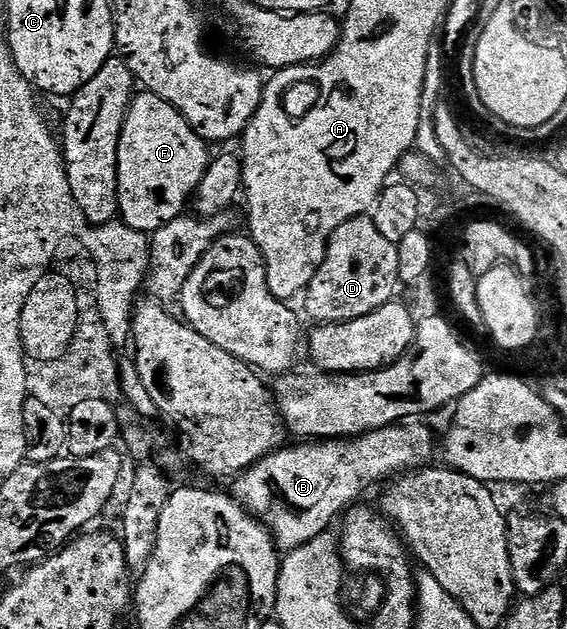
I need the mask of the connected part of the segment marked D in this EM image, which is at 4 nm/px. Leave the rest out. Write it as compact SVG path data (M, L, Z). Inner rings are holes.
M359 215L334 229L334 233L328 242L326 257L314 273L314 281L310 281L308 290L302 296L304 307L308 315L317 324L321 323L345 323L347 319L366 317L366 313L374 313L382 305L393 302L397 298L396 287L401 286L398 273L398 249L396 244L386 241L382 233L378 233L378 225L368 215Z

